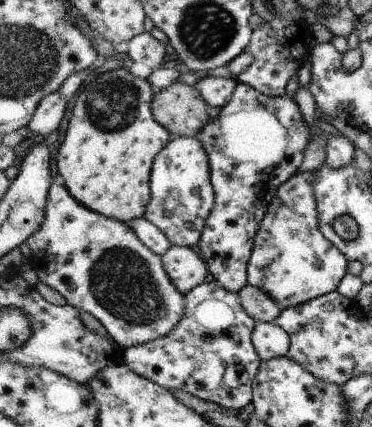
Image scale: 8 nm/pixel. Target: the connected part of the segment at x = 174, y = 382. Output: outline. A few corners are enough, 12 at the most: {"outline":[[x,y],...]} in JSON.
{"outline":[[211,278],[126,364],[224,411],[253,401],[257,322]]}

